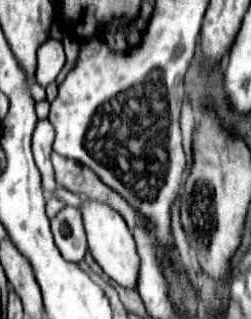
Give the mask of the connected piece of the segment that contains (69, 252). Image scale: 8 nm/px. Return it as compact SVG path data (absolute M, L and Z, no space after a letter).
M66 205L50 223L52 223L52 233L54 233L54 243L60 249L62 257L78 263L88 251L86 233L84 233L82 217L78 209Z

